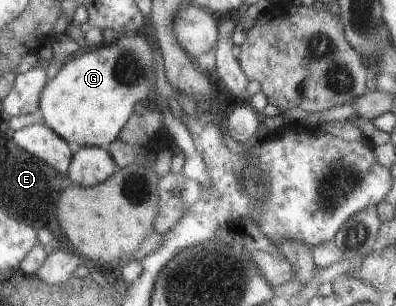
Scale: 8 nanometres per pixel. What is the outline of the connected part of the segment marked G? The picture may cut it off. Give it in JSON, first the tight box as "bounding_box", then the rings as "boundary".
{"bounding_box":[38,30,159,149],"boundary":[[[144,30],[140,33],[120,35],[117,41],[92,48],[91,52],[72,58],[67,64],[63,63],[58,74],[44,85],[39,96],[38,112],[41,114],[43,124],[74,148],[106,149],[111,142],[118,139],[119,132],[134,113],[136,104],[143,102],[149,105],[159,97],[156,94],[155,50],[148,43],[147,32]]]}

